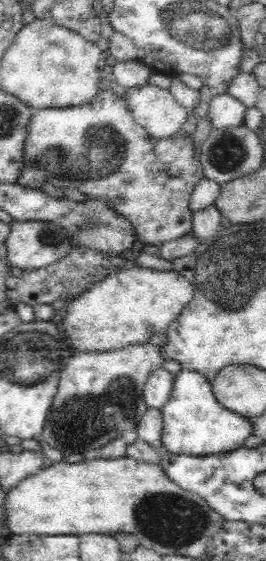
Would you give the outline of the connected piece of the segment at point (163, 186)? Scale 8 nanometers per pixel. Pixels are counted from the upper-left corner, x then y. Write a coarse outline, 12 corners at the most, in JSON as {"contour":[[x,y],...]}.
{"contour":[[121,91],[35,111],[16,183],[75,188],[143,245],[192,229],[193,136]]}

